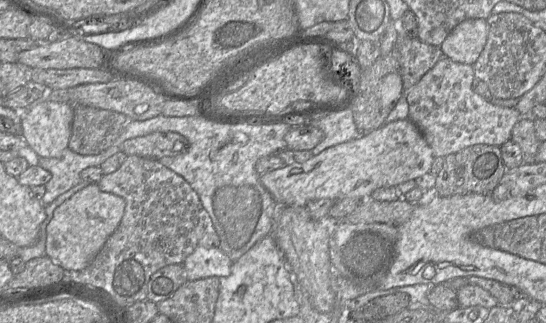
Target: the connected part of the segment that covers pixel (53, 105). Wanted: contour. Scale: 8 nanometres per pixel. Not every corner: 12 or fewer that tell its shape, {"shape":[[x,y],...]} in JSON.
{"shape":[[42,99],[21,111],[39,157],[68,148],[73,105]]}

